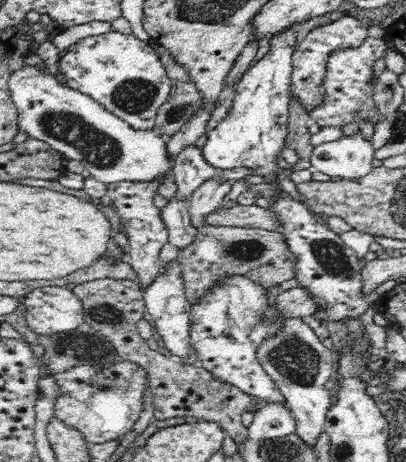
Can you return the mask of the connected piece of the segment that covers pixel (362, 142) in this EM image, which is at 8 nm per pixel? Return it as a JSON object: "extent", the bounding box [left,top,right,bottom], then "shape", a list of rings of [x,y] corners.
{"extent":[311,132,372,180],"shape":[[[358,132],[354,136],[320,144],[311,154],[312,169],[329,177],[346,180],[362,179],[372,170],[372,142]]]}

